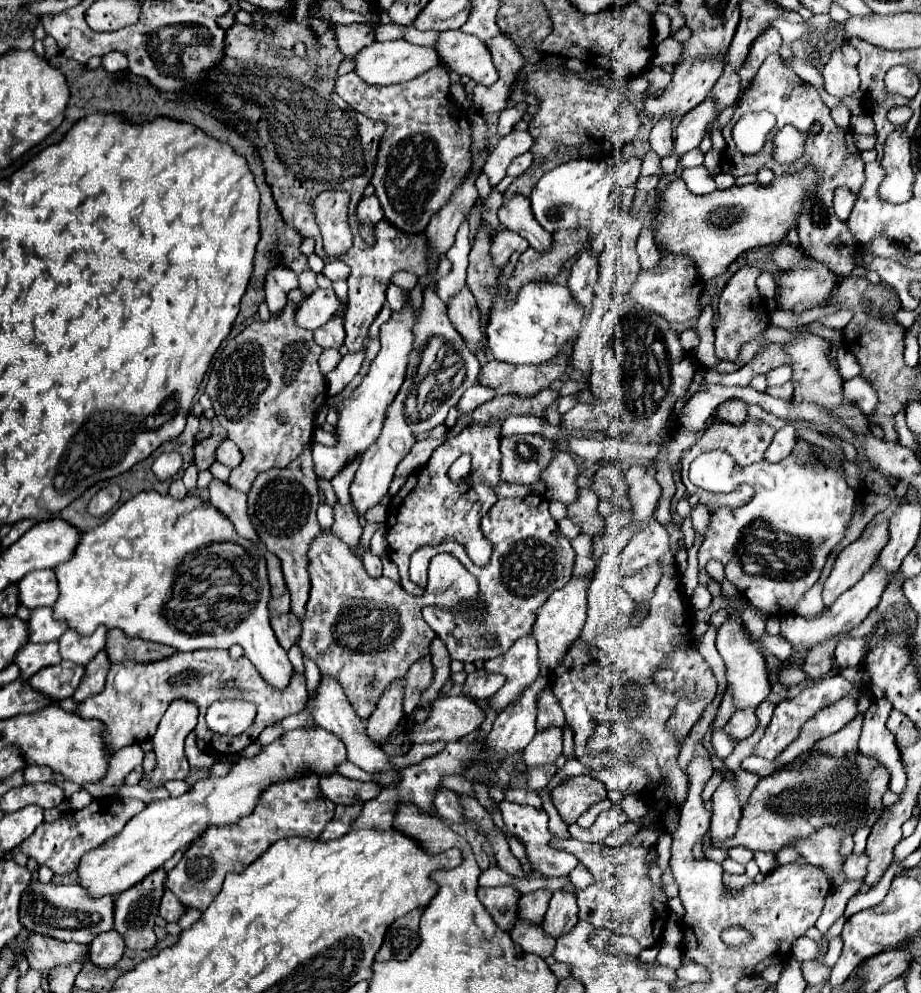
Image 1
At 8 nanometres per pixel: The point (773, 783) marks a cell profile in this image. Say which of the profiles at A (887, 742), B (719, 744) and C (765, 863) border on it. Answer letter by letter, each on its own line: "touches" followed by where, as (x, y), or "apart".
A: touches (881, 763)
B: apart
C: touches (765, 851)

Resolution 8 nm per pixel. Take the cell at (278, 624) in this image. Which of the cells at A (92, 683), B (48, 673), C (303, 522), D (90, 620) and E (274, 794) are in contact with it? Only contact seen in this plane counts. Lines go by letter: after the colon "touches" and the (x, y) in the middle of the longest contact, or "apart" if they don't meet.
A: apart
B: apart
C: touches (295, 615)
D: touches (275, 636)
E: apart

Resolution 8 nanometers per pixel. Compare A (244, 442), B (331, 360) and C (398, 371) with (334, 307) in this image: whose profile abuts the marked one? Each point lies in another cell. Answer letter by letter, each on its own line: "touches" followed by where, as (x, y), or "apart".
A: touches (296, 321)
B: apart
C: apart

